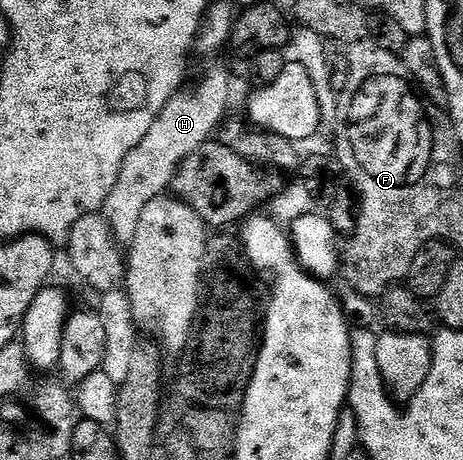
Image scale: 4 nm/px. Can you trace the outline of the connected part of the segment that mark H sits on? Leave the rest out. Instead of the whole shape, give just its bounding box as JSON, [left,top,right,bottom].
[101,68,231,242]

